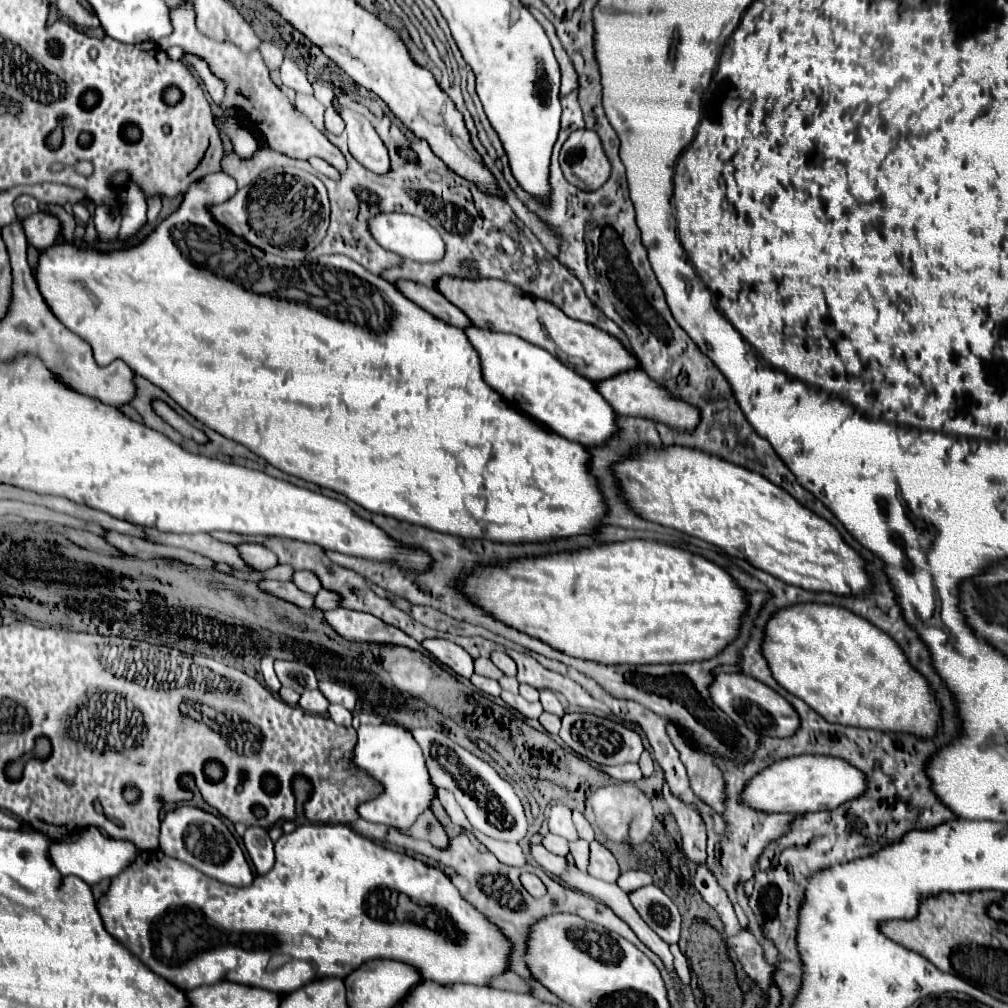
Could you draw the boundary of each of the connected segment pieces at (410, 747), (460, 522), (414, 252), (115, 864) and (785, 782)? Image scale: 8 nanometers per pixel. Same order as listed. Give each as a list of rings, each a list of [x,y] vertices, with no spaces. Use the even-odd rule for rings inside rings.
[[[393,724],[359,726],[351,762],[355,768],[367,772],[383,786],[383,792],[377,798],[357,806],[359,816],[367,822],[377,822],[393,828],[409,828],[411,822],[415,822],[415,816],[423,812],[421,808],[431,806],[437,788],[429,780],[425,756],[409,730]]]
[[[207,174],[199,182],[191,184],[187,194],[183,196],[179,210],[167,216],[137,248],[101,252],[95,248],[77,248],[75,244],[61,242],[39,252],[35,280],[41,296],[45,298],[51,312],[71,332],[91,344],[99,366],[107,366],[113,360],[121,358],[135,374],[147,378],[149,382],[165,390],[185,412],[189,412],[211,430],[243,444],[257,456],[265,458],[271,466],[291,476],[345,494],[349,500],[369,512],[377,512],[461,538],[487,538],[493,542],[543,542],[551,538],[591,534],[595,526],[601,524],[601,518],[605,516],[605,504],[601,500],[597,484],[591,482],[591,476],[587,476],[587,468],[583,468],[583,464],[587,464],[585,446],[575,444],[559,436],[557,432],[551,432],[549,428],[537,426],[535,420],[505,406],[503,398],[485,384],[481,376],[479,356],[461,328],[449,326],[443,320],[431,316],[429,312],[401,296],[391,282],[367,272],[361,264],[349,260],[347,256],[321,256],[311,260],[311,264],[293,264],[291,260],[265,254],[263,250],[251,246],[239,236],[231,236],[229,230],[219,228],[219,224],[213,222],[207,212],[207,204],[221,204],[229,200],[235,190],[236,181],[229,174]]]
[[[379,212],[377,216],[367,220],[367,228],[377,244],[381,244],[389,252],[399,254],[401,258],[409,258],[415,262],[437,262],[443,258],[443,240],[439,232],[417,216],[403,212]]]
[[[93,826],[77,832],[75,838],[67,838],[63,842],[51,842],[51,846],[49,846],[49,858],[57,866],[57,870],[63,872],[63,876],[79,876],[89,886],[97,884],[105,878],[115,878],[123,868],[127,868],[129,862],[133,862],[135,854],[137,852],[135,852],[133,844],[103,836]]]
[[[803,754],[775,760],[769,768],[763,768],[745,784],[741,802],[759,812],[807,814],[837,808],[839,804],[859,796],[859,792],[863,792],[863,774],[857,768],[851,768],[851,764],[833,756]]]

